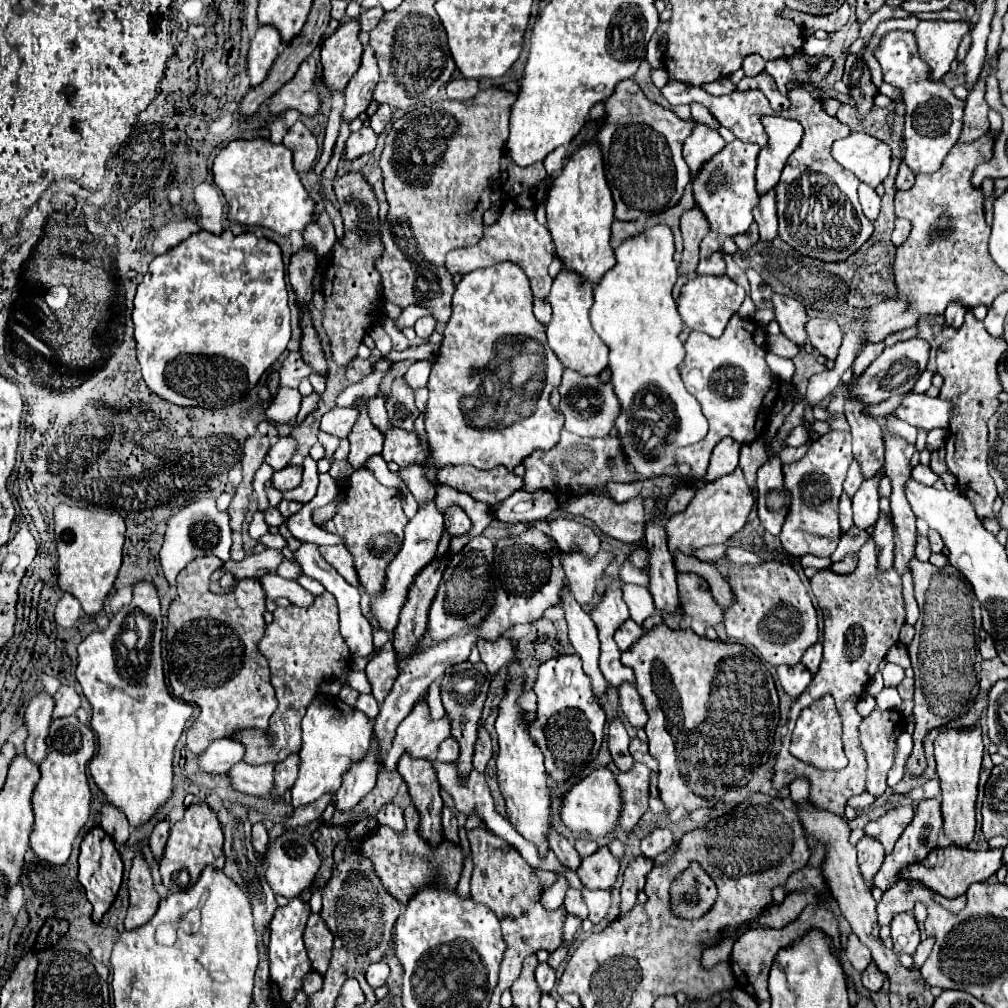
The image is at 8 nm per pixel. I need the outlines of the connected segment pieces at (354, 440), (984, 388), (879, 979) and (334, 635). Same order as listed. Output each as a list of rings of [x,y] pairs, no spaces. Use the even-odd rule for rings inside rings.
[[[358,405],[356,409],[358,409],[360,417],[348,435],[348,441],[350,441],[350,459],[348,461],[354,469],[360,469],[368,457],[382,451],[384,435],[370,423],[368,409],[364,405]]]
[[[968,309],[964,325],[954,333],[952,339],[942,343],[940,353],[936,355],[938,373],[944,377],[944,385],[940,389],[940,397],[952,399],[956,405],[950,433],[946,439],[946,465],[948,471],[958,481],[958,487],[968,487],[968,499],[976,511],[980,511],[980,521],[994,519],[992,503],[998,497],[994,479],[988,473],[988,419],[996,413],[1000,401],[998,393],[1002,391],[998,383],[996,365],[1006,349],[1006,341],[1002,337],[992,337],[982,321],[972,317]]]
[[[872,961],[864,971],[862,971],[862,983],[868,991],[880,991],[882,983],[884,983],[884,973],[880,973],[880,969],[876,969],[876,963]]]
[[[324,591],[320,597],[314,599],[314,603],[310,607],[298,607],[298,605],[290,605],[286,609],[278,607],[272,615],[274,615],[274,619],[272,619],[272,623],[266,625],[266,631],[258,643],[258,649],[270,663],[272,685],[276,691],[278,707],[270,717],[268,729],[242,729],[242,731],[236,731],[230,735],[232,741],[236,739],[236,743],[244,745],[244,759],[242,761],[250,763],[250,765],[268,765],[268,763],[276,765],[276,763],[284,761],[286,757],[298,753],[300,741],[302,741],[300,721],[306,713],[306,707],[318,695],[318,687],[328,679],[340,679],[352,667],[352,653],[338,631],[338,609],[336,609],[336,599],[332,597],[332,593]]]

